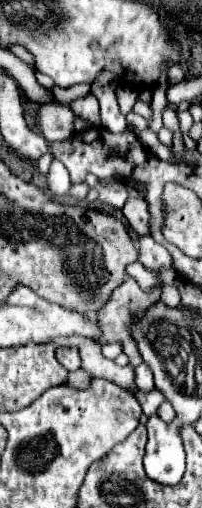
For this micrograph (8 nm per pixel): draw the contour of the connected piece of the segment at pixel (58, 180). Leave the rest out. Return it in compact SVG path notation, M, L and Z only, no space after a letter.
M53 160L51 164L51 170L47 174L47 184L49 184L49 190L53 196L65 196L69 194L69 188L71 188L71 176L67 172L67 168L59 162L59 160Z

